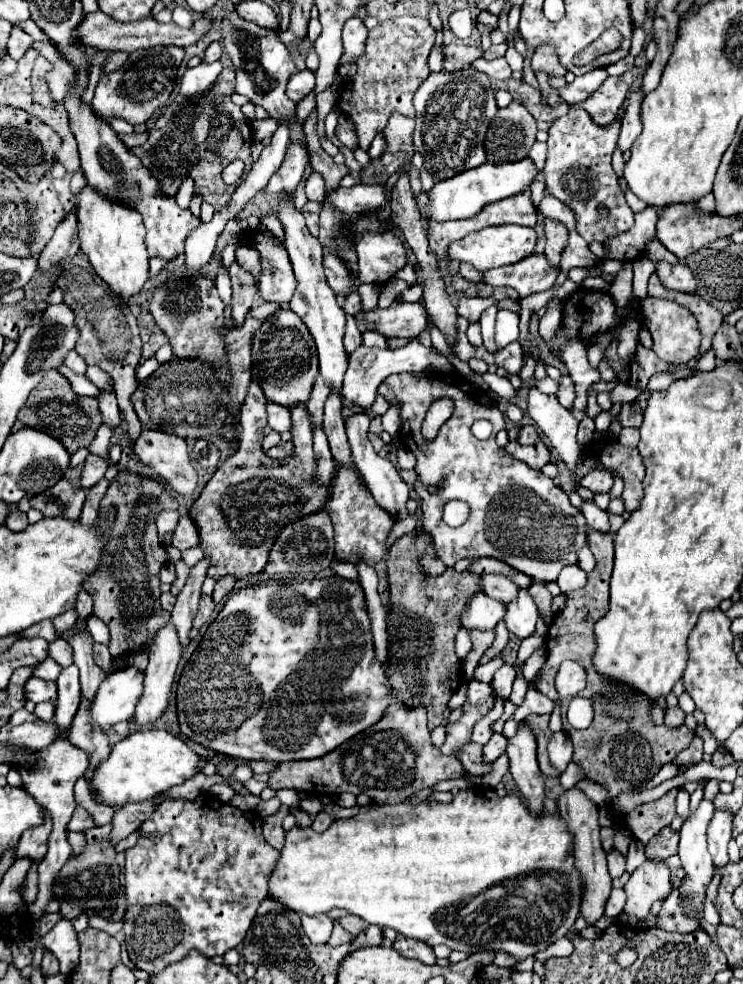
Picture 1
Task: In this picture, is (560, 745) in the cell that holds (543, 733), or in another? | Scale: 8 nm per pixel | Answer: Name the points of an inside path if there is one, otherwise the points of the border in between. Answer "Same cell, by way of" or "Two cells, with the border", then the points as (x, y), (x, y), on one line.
Two cells, with the border (554, 733), (551, 742), (548, 744), (549, 759), (551, 765), (555, 767), (556, 770), (562, 772)

